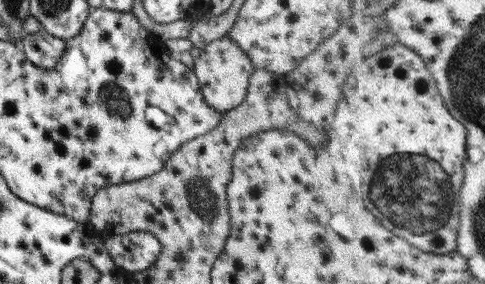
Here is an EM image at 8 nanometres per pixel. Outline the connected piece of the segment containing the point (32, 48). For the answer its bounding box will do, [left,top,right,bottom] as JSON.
[19,29,64,71]

